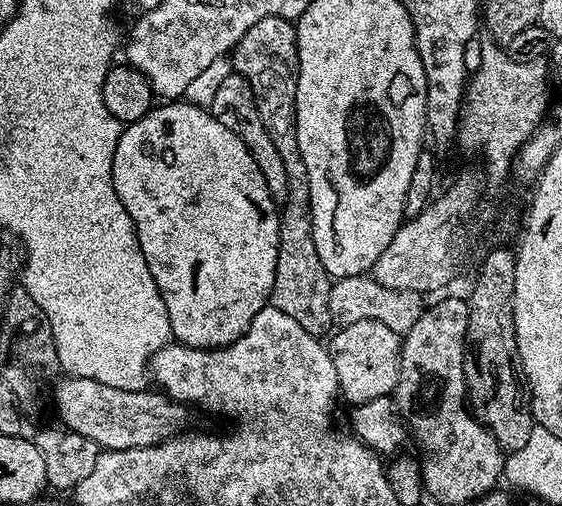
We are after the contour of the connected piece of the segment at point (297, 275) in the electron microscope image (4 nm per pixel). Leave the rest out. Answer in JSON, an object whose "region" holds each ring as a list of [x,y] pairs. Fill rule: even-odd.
{"region":[[[278,16],[257,20],[257,24],[253,24],[253,28],[249,28],[249,32],[245,32],[235,46],[233,70],[249,80],[257,112],[261,112],[261,124],[265,124],[265,132],[269,132],[269,140],[273,140],[273,148],[277,148],[281,160],[285,160],[285,176],[289,176],[289,196],[282,203],[279,215],[277,272],[273,276],[270,305],[285,312],[285,316],[290,316],[292,320],[297,320],[305,332],[316,336],[326,335],[333,326],[329,312],[329,292],[333,279],[325,264],[321,264],[321,256],[313,244],[309,176],[305,172],[305,160],[301,160],[301,148],[297,148],[295,97],[299,57],[294,25]]]}

